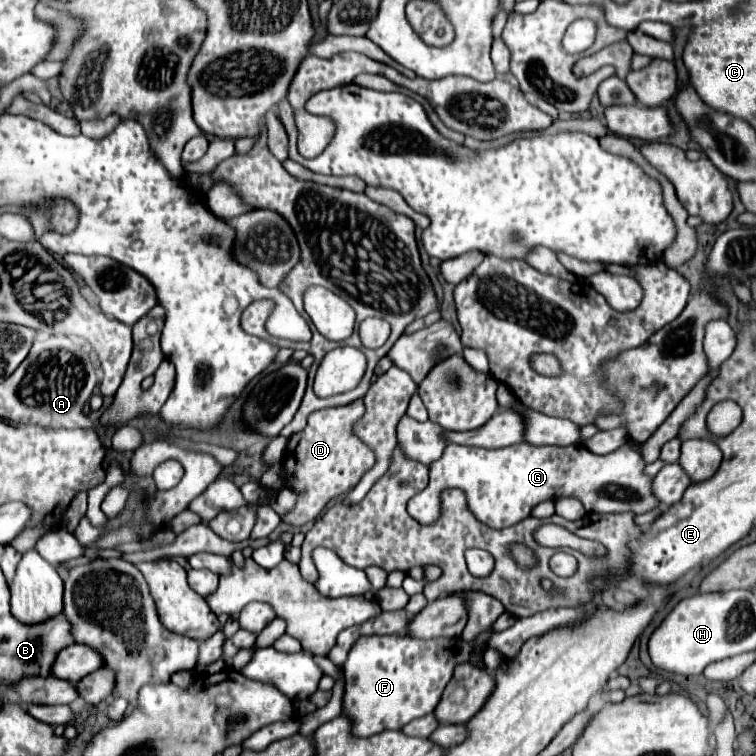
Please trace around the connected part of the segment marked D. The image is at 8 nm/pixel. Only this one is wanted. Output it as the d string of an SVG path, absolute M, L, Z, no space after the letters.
M363 399L343 407L315 411L311 413L307 427L289 439L287 453L283 455L283 467L287 473L287 481L291 481L291 489L301 489L305 491L305 495L297 497L295 509L285 515L283 521L295 527L313 521L331 499L345 495L347 489L357 485L363 473L367 473L375 465L373 449L351 433L351 425L355 423L355 419L361 419L364 413Z

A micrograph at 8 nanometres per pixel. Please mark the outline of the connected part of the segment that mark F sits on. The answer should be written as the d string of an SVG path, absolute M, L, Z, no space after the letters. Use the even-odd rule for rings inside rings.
M403 635L361 637L351 649L345 663L347 683L345 683L345 697L343 697L343 713L355 721L353 733L361 737L371 737L387 729L403 729L409 721L423 717L427 713L433 713L459 661L481 663L481 657L473 653L473 645L463 641L461 637L439 639L439 641L407 641L407 637Z

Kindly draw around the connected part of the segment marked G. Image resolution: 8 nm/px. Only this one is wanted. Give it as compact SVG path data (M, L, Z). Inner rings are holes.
M451 443L447 445L447 453L443 453L439 461L429 465L429 485L409 501L407 505L409 515L417 519L421 525L433 525L441 517L441 493L449 487L463 489L467 495L467 503L471 511L477 515L477 519L495 529L511 527L523 521L525 517L529 517L531 509L539 505L541 501L547 501L547 499L555 501L565 495L579 497L589 513L641 515L641 513L661 507L661 501L653 493L653 477L645 473L643 457L629 447L619 447L617 451L609 455L595 455L583 445L539 447L531 443L519 443L511 447L501 447L501 449L481 449L481 447L465 447L465 445Z

